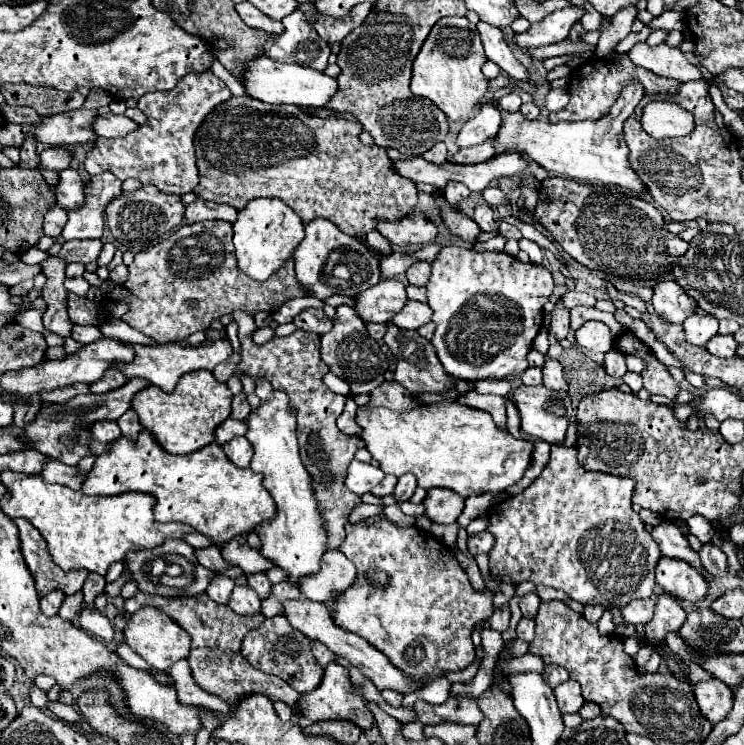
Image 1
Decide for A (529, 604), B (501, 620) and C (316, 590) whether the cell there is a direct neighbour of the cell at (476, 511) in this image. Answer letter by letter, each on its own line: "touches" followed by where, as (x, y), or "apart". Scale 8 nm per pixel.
A: apart
B: apart
C: apart

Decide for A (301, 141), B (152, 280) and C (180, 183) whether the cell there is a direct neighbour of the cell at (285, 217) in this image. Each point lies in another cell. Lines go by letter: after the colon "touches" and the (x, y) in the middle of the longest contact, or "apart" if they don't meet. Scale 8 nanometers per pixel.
A: touches (282, 202)
B: touches (242, 270)
C: apart

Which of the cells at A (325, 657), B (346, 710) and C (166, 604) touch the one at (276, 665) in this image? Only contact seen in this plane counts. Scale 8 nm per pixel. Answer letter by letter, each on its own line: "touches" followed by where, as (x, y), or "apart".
A: touches (314, 656)
B: touches (317, 686)
C: touches (261, 670)

